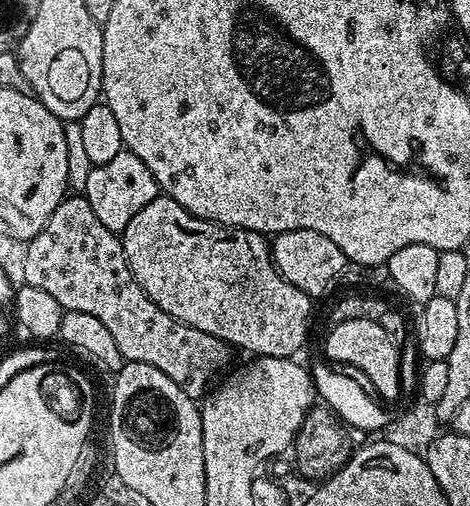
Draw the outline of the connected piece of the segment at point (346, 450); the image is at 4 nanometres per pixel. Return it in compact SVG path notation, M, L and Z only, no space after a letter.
M312 407L304 411L290 436L295 439L299 453L299 471L305 477L317 479L319 489L328 490L333 481L343 476L347 469L357 462L360 453L366 452L371 442L370 434L361 429L355 429L343 421L337 411L328 407Z

